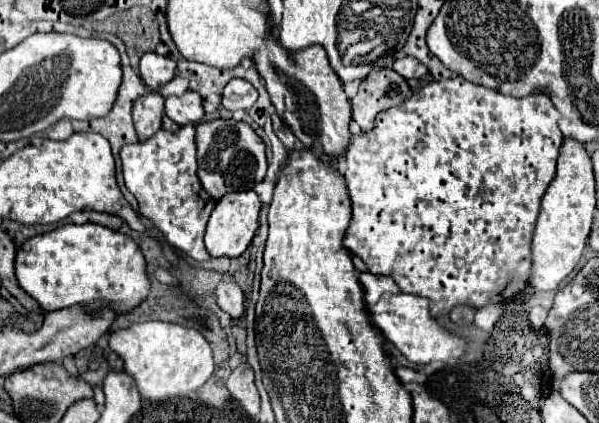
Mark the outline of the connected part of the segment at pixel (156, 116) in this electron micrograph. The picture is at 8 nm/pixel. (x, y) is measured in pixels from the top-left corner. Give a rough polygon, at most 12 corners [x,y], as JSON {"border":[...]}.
{"border":[[148,93],[134,103],[132,119],[140,139],[162,127],[164,97]]}

